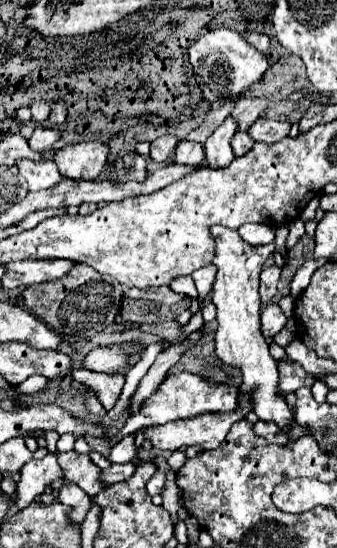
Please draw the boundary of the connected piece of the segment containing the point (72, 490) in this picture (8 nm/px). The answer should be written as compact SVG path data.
M65 480L65 486L59 490L59 502L73 508L71 514L69 514L69 518L75 520L75 522L83 522L85 514L89 512L91 504L93 504L91 498L77 484L67 482L67 480Z

